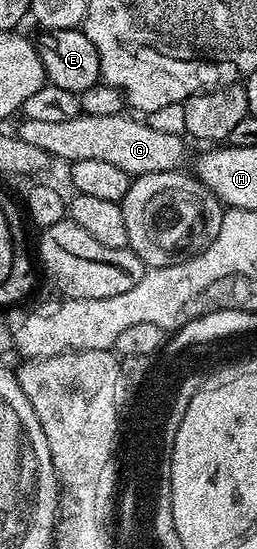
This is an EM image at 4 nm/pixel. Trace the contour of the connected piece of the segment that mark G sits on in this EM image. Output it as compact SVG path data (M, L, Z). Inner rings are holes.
M83 113L71 120L59 122L23 118L22 124L16 128L16 134L18 138L28 141L28 145L44 149L51 160L66 159L67 164L76 161L105 161L124 169L124 173L131 177L179 170L186 159L187 140L181 135L160 133L141 118L129 119L128 115L123 113L112 117L92 117Z

